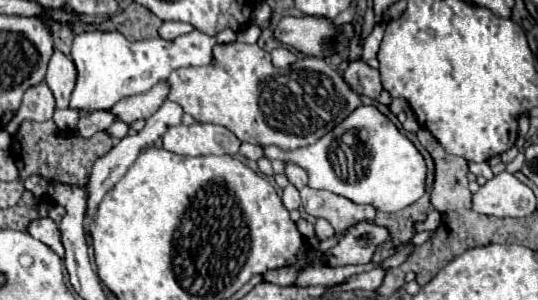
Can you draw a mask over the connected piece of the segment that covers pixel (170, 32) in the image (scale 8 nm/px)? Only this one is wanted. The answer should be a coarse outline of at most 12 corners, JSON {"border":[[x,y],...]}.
{"border":[[165,22],[159,28],[163,40],[175,40],[191,32],[191,24]]}

